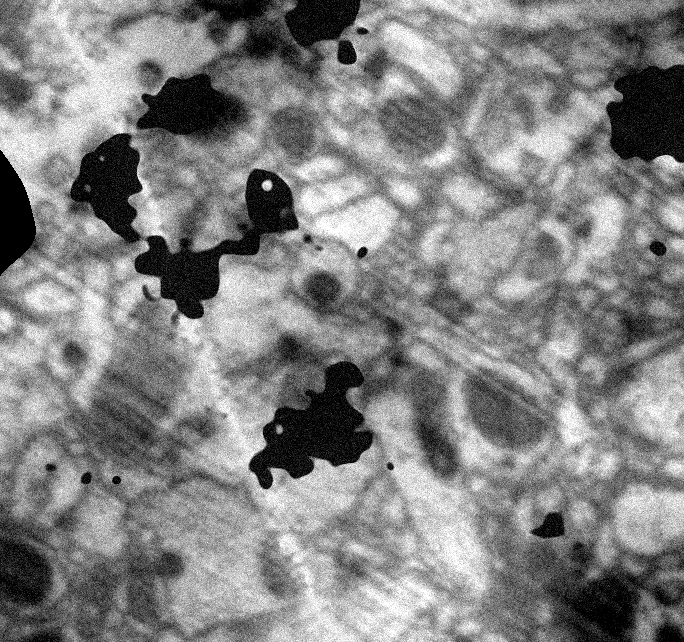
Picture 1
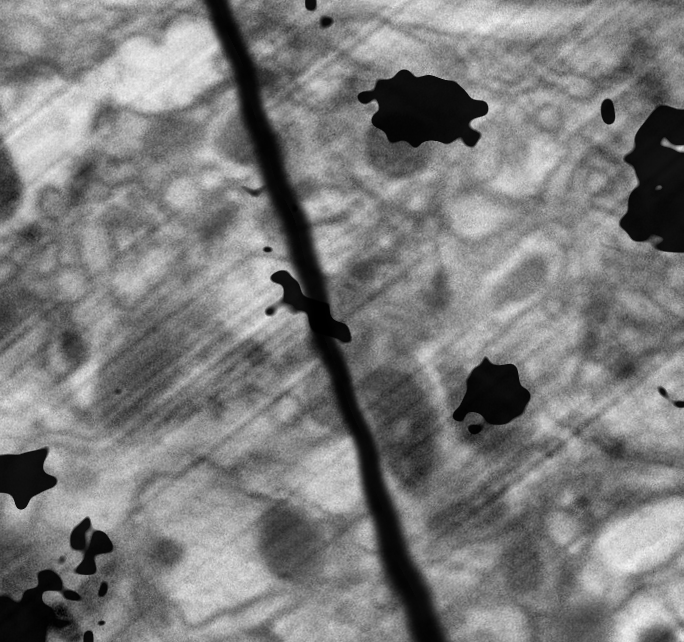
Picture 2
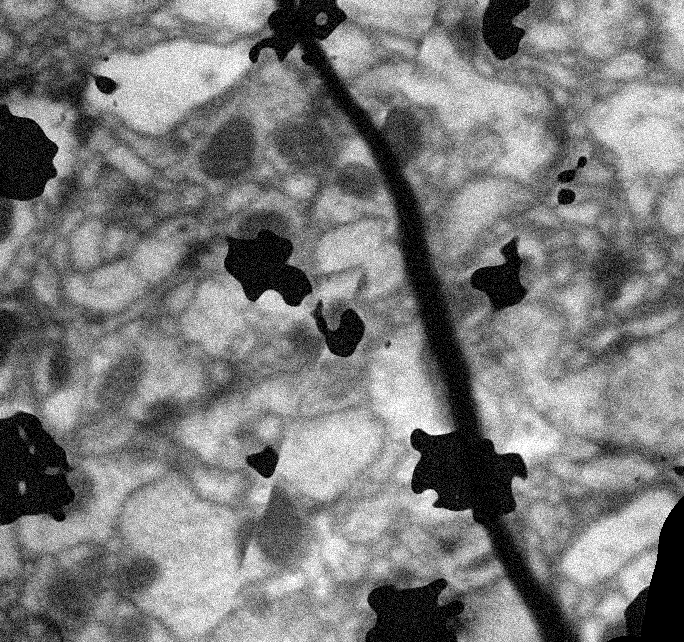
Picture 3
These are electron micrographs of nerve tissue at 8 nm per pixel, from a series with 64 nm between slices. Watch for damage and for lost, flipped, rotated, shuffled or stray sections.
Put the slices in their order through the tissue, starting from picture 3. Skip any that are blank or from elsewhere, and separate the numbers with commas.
3, 2, 1

